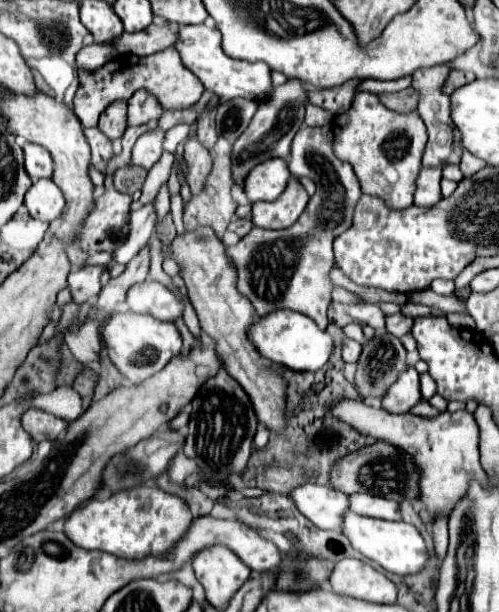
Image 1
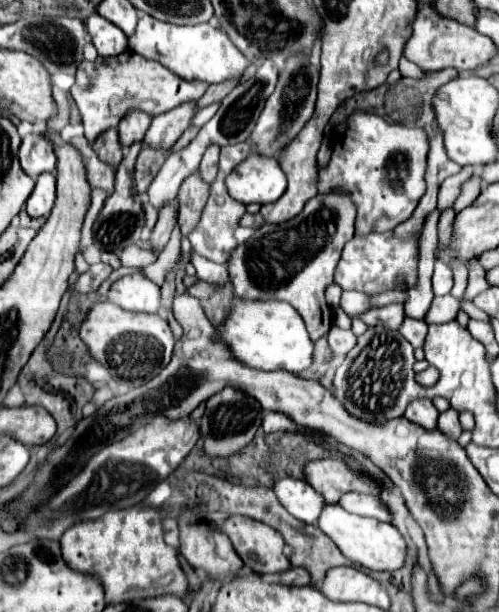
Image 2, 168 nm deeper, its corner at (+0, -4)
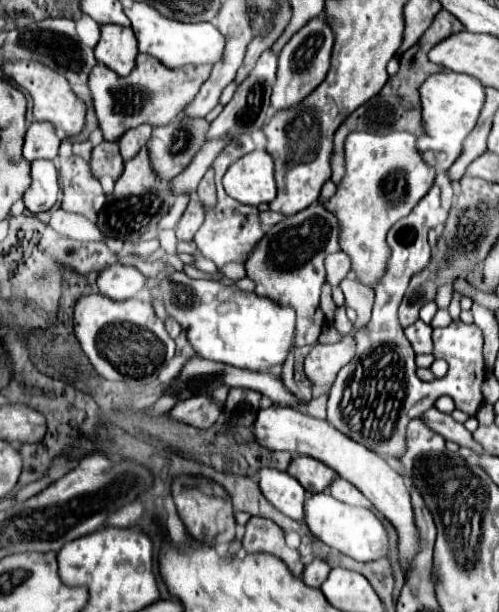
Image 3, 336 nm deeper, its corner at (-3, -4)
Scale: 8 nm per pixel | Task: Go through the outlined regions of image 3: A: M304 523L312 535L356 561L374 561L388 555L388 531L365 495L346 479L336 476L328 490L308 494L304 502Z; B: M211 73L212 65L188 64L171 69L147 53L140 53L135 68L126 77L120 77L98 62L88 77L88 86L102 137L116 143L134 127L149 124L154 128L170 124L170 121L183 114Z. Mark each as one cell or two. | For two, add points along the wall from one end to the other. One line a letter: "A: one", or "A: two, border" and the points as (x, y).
A: two, border (328, 490), (338, 500), (372, 509)
B: one

